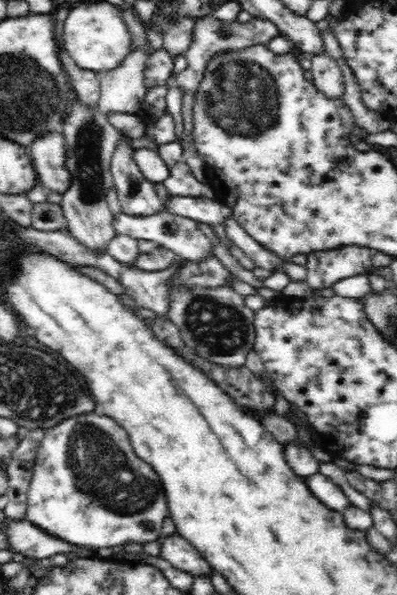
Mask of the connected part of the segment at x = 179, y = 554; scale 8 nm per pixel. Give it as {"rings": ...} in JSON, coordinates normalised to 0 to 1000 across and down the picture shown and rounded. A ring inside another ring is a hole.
{"rings":[[[448,894],[431,901],[403,899],[395,909],[406,923],[401,934],[408,939],[426,943],[438,953],[484,965],[484,968],[531,970],[534,951],[504,933],[501,924]]]}

